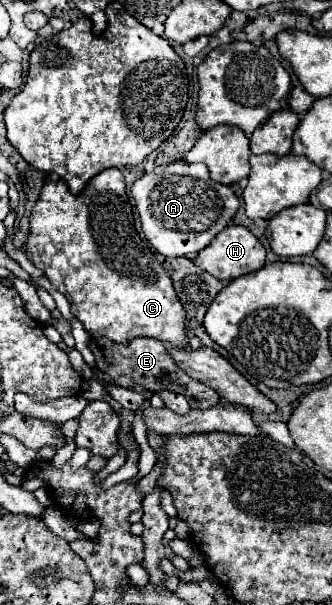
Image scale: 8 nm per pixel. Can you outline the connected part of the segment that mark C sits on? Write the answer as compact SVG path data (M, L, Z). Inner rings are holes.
M109 168L109 170L103 170L99 172L95 178L91 178L85 186L85 190L81 194L71 194L67 184L63 180L51 180L43 186L41 190L41 196L39 200L35 202L33 210L31 210L31 232L29 232L29 238L27 238L27 258L39 268L45 272L45 276L51 280L51 284L69 300L71 304L71 314L75 318L79 318L85 326L85 330L93 336L107 336L109 340L113 342L129 342L137 336L149 336L149 338L157 338L157 340L163 340L163 342L171 342L173 346L179 346L179 348L185 348L187 346L187 336L185 336L185 310L171 286L171 278L169 274L163 270L163 266L157 262L155 254L151 250L147 250L147 244L139 238L135 226L133 226L133 210L131 210L131 204L129 204L129 198L127 198L127 192L125 192L125 182L123 182L123 174L121 170L117 168Z

